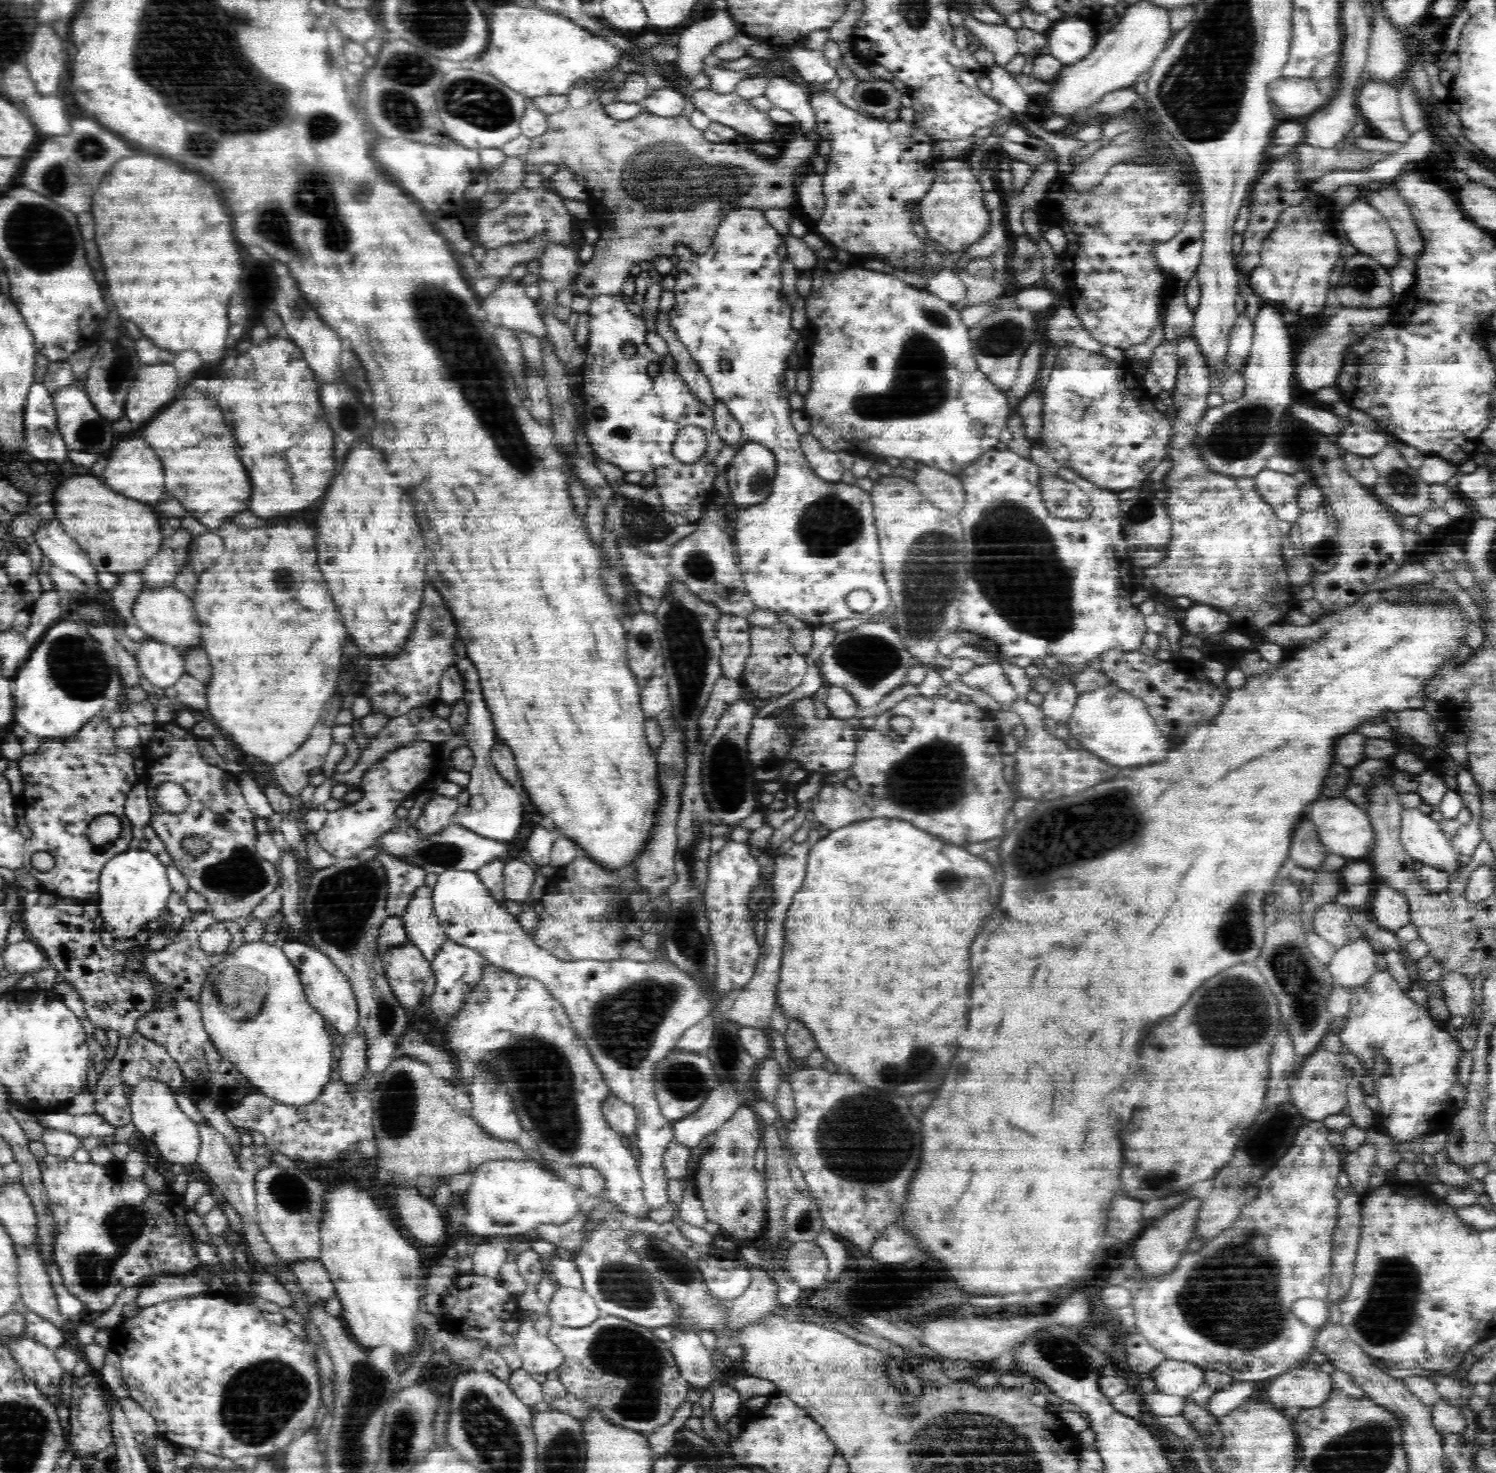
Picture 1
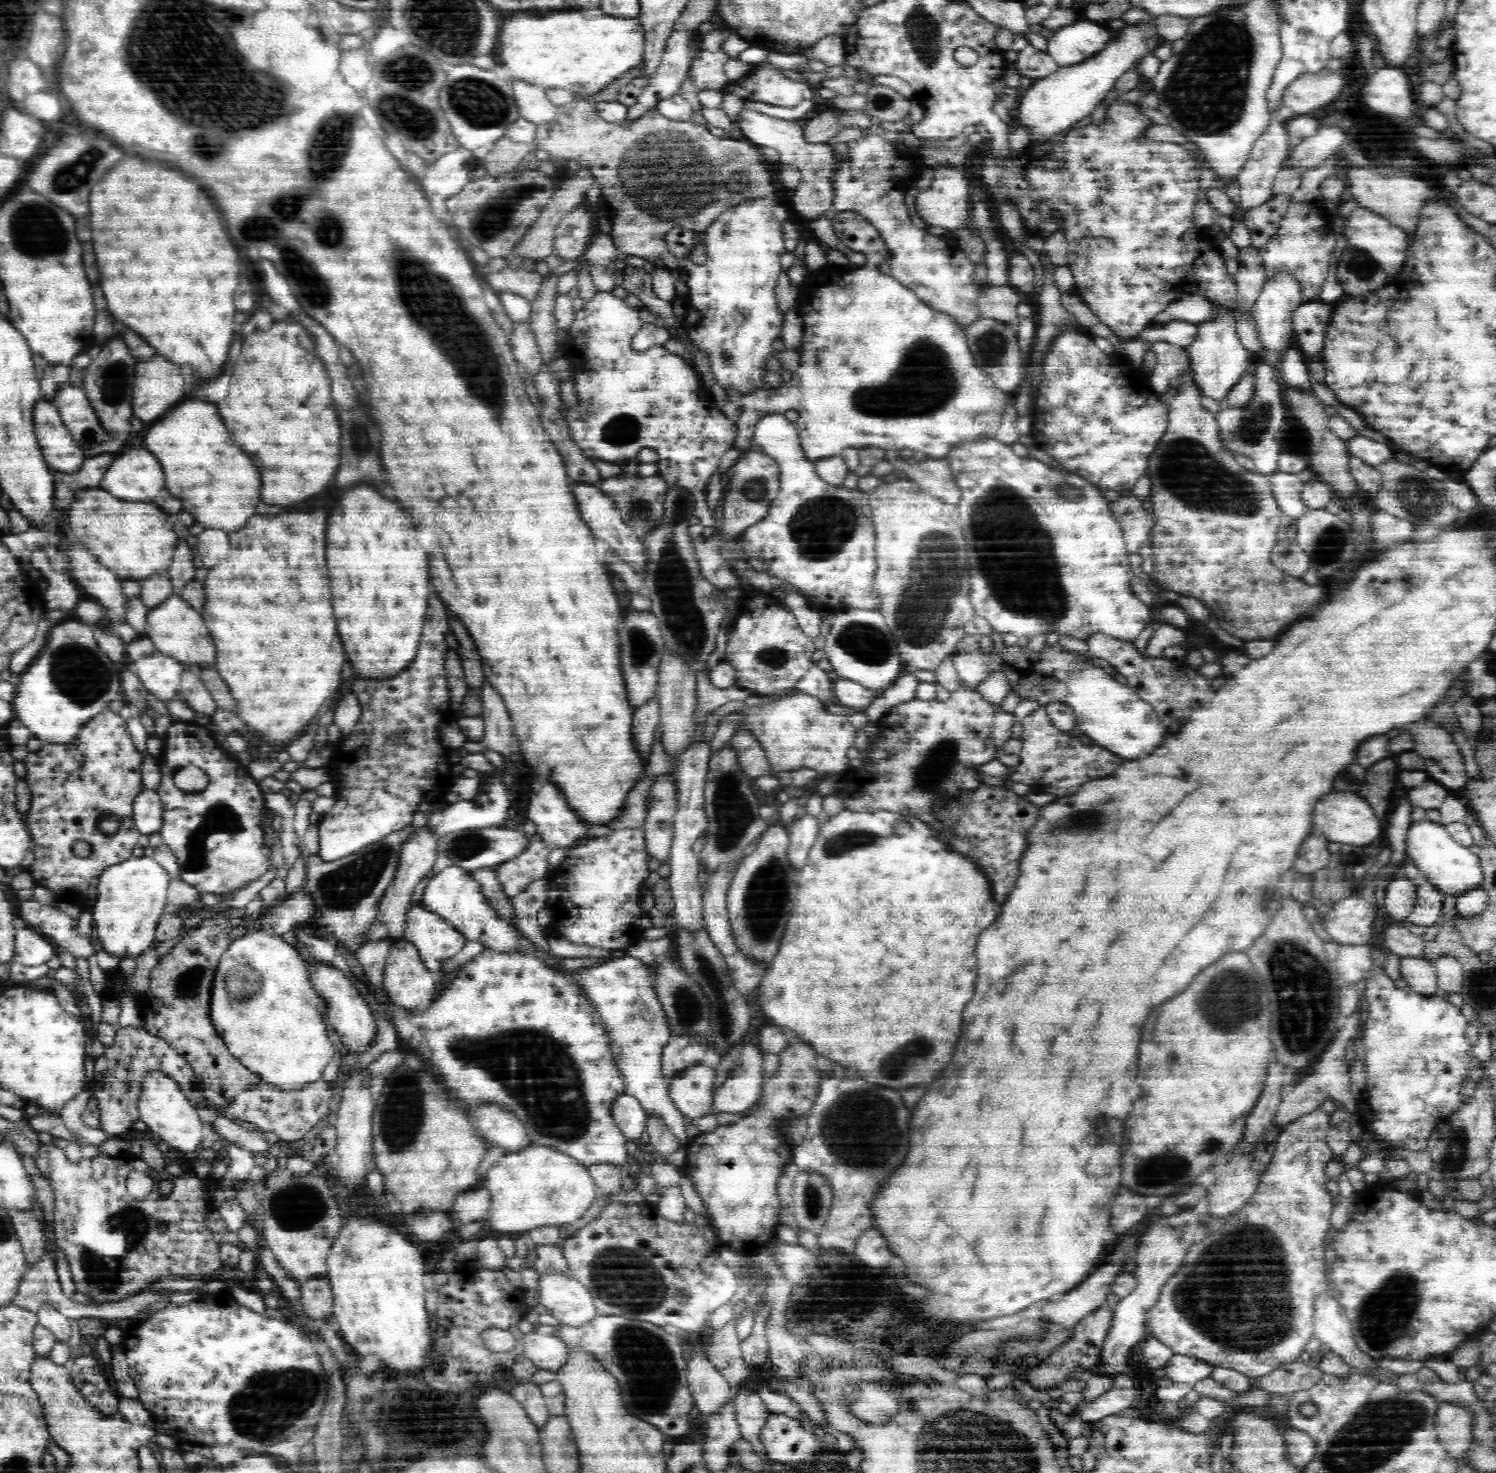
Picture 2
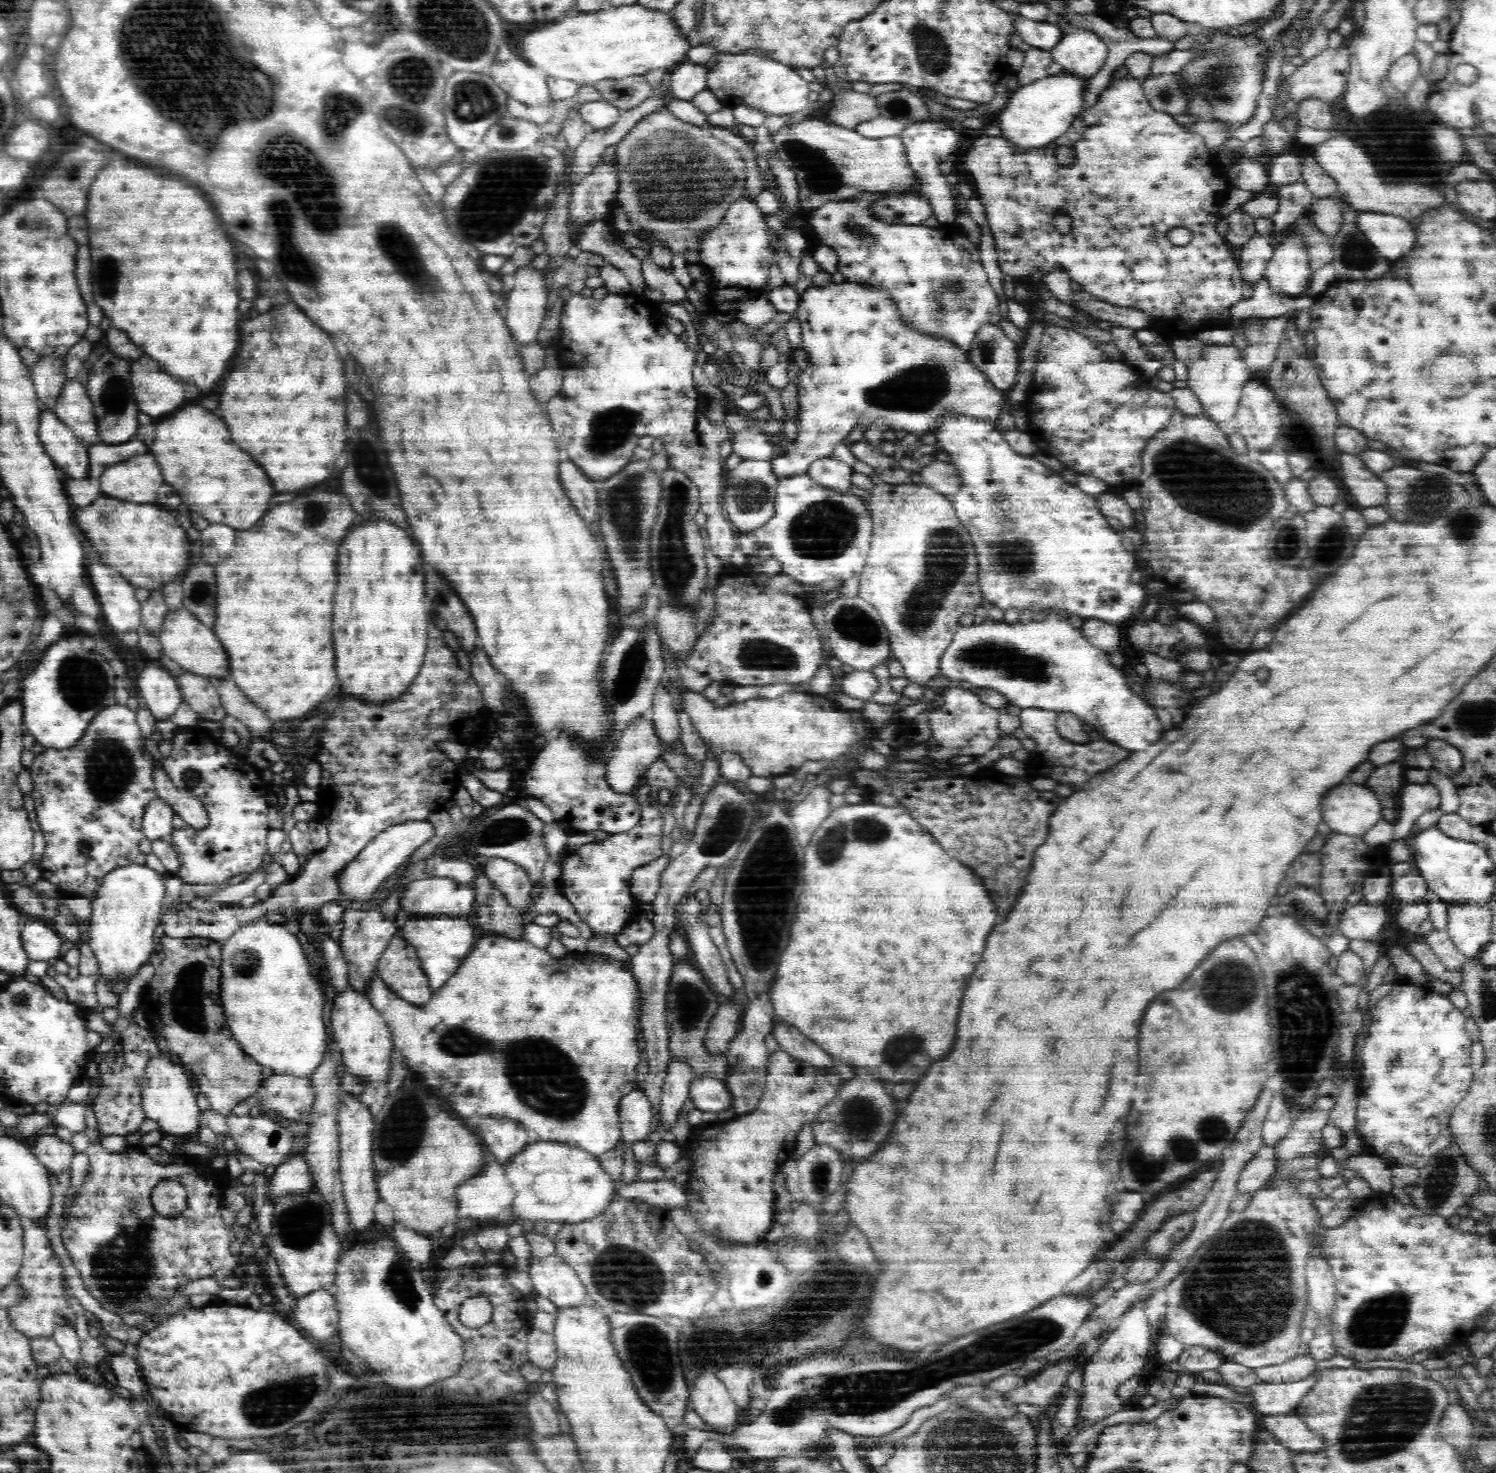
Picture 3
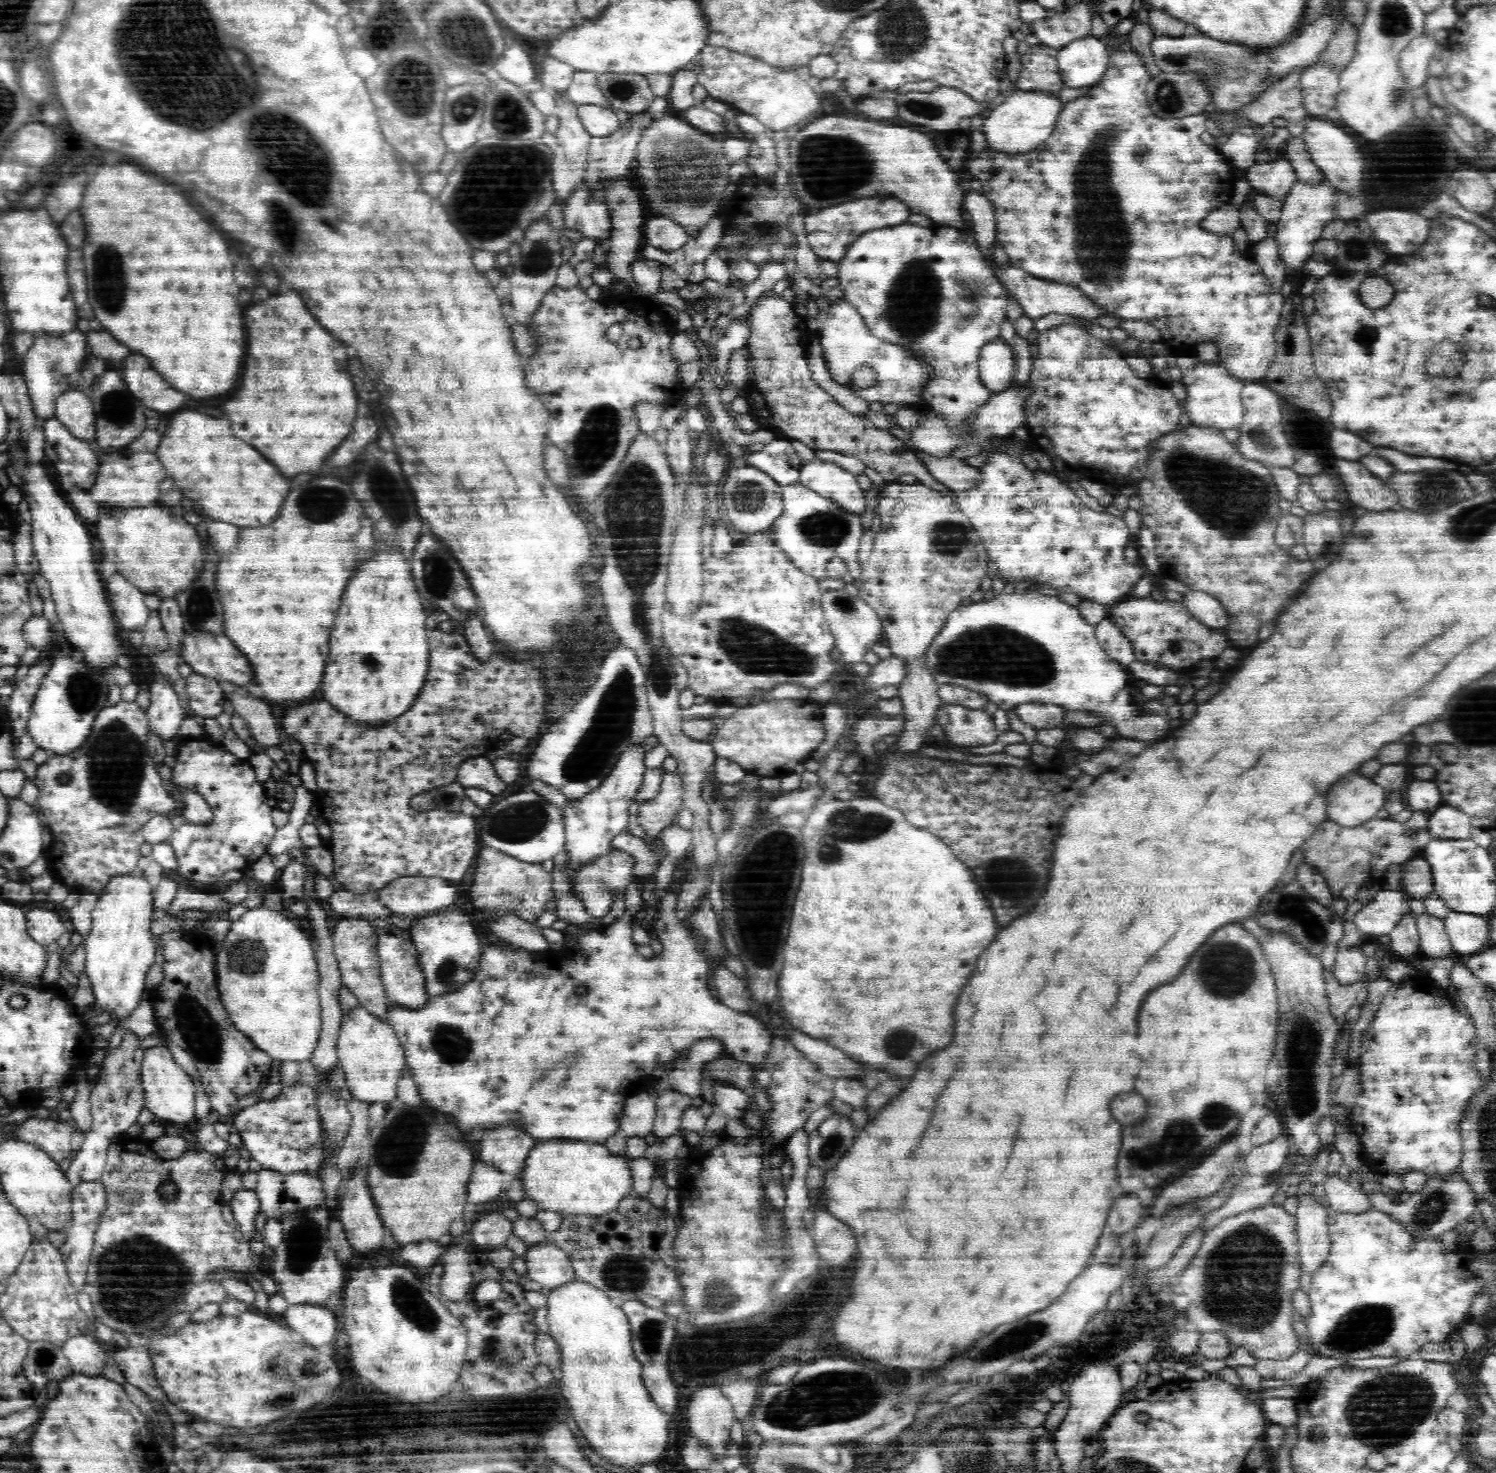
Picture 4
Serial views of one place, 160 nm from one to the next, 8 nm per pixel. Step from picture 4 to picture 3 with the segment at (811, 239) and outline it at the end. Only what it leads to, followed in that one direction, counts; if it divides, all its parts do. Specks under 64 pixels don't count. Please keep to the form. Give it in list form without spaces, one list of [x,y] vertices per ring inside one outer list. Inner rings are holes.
[[[908,193],[890,198],[878,197],[869,204],[869,212],[888,218],[888,223],[922,224],[932,216],[932,205],[920,194]],[[886,214],[886,216],[882,216]]]

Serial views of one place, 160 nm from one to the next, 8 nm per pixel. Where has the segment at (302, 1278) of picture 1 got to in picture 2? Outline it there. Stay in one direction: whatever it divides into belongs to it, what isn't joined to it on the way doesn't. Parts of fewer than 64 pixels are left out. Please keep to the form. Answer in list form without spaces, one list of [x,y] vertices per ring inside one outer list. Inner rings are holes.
[[[326,1276],[312,1278],[300,1286],[300,1303],[313,1322],[333,1317],[334,1295]]]

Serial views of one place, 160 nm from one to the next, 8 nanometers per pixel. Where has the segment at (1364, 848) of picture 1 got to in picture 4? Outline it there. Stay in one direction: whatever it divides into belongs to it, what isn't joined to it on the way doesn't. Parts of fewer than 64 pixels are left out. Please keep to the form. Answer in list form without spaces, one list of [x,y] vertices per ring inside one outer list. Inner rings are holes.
[[[1346,774],[1328,790],[1327,818],[1342,825],[1372,820],[1386,803],[1384,789],[1360,774]]]

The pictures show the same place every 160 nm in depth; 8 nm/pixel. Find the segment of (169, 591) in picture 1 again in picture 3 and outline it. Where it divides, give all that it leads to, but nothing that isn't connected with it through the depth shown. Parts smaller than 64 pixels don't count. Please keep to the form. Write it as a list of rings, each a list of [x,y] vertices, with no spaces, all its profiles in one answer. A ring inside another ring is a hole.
[[[182,609],[167,615],[157,639],[162,645],[163,654],[174,660],[186,672],[211,679],[224,678],[228,674],[228,656],[220,644],[220,638],[188,610]]]

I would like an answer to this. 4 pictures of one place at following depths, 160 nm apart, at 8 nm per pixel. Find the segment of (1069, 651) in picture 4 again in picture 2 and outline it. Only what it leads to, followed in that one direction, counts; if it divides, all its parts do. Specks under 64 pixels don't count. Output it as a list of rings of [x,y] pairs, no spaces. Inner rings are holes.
[[[1008,646],[1006,656],[998,654],[988,660],[978,654],[960,654],[954,658],[955,670],[964,684],[977,687],[988,674],[1001,672],[1013,694],[1022,698],[1034,698],[1042,704],[1064,703],[1075,712],[1077,735],[1086,735],[1093,744],[1108,750],[1126,760],[1148,756],[1164,742],[1164,728],[1156,716],[1154,707],[1142,700],[1133,688],[1110,678],[1102,668],[1084,664],[1084,658],[1062,652],[1058,646],[1044,648],[1042,654],[1028,654],[1024,648]]]

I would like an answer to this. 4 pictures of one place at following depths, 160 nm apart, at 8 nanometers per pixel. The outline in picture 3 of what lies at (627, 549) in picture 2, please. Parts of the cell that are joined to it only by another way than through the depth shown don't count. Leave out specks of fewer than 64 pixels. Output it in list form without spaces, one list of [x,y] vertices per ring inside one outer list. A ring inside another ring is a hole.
[[[569,458],[562,460],[558,469],[565,494],[580,516],[594,527],[598,514],[598,487]]]

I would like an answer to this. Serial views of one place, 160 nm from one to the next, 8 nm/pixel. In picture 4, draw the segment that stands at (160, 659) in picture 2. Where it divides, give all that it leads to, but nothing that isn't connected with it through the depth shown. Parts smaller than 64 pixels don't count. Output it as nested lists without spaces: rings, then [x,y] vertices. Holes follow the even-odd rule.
[[[163,678],[151,680],[146,684],[150,694],[150,705],[146,710],[152,734],[162,739],[173,739],[185,719],[180,697],[170,681]]]

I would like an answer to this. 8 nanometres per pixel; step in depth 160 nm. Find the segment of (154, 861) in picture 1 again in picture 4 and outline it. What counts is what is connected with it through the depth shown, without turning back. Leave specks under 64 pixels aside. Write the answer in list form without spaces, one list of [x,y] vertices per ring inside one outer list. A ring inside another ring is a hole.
[[[141,872],[115,876],[99,895],[98,902],[91,912],[91,929],[84,938],[83,947],[86,949],[85,972],[92,983],[95,1001],[103,1012],[114,1012],[112,1016],[124,1020],[136,1008],[138,1001],[147,996],[146,974],[159,955],[159,950],[152,938],[151,924],[157,914],[153,905],[152,892],[154,888]]]

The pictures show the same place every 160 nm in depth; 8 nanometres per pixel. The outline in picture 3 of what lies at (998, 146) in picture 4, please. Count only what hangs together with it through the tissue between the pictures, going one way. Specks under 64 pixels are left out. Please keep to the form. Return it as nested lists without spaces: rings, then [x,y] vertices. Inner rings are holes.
[[[1062,72],[1014,89],[1014,94],[1000,114],[1000,130],[1004,138],[1022,150],[1040,148],[1065,134],[1084,108],[1088,79]]]

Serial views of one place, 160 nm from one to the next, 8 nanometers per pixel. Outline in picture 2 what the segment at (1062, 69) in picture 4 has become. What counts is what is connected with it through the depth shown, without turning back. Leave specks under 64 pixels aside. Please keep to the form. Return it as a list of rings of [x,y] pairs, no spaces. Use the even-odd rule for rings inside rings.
[[[1080,20],[1062,26],[1047,39],[1047,54],[1060,67],[1071,67],[1094,59],[1114,39],[1116,31],[1096,21]]]

